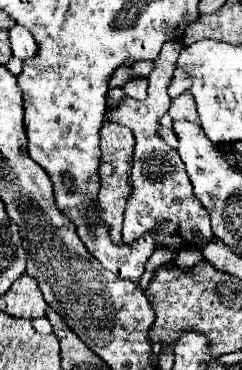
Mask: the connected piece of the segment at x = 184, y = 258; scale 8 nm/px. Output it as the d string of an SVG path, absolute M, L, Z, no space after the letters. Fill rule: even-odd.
M188 248L188 250L180 250L174 262L176 262L178 266L182 266L182 268L190 268L196 260L202 260L200 250L196 250L196 248Z

